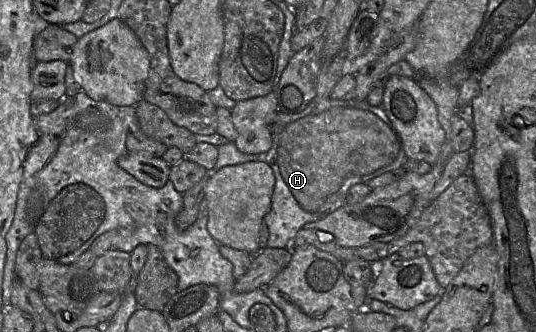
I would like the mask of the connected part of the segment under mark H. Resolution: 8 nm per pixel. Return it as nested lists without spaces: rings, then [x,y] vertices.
[[[315,97],[300,113],[277,112],[279,127],[273,133],[272,147],[266,155],[266,163],[275,175],[271,210],[264,217],[269,229],[267,248],[290,248],[291,241],[306,223],[322,220],[342,207],[353,185],[368,183],[377,176],[402,167],[409,159],[402,139],[384,108],[371,106],[366,100]]]

